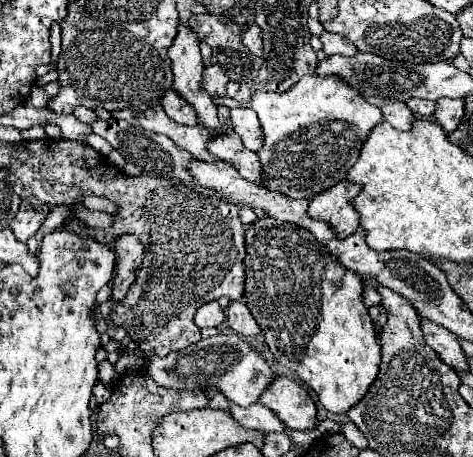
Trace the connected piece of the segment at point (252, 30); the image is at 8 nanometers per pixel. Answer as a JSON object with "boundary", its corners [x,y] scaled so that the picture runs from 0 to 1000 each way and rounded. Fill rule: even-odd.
{"boundary":[[[526,53],[514,74],[510,74],[510,92],[539,118],[539,123],[552,123],[552,109],[556,109],[556,96],[552,96],[552,61],[543,53]]]}

